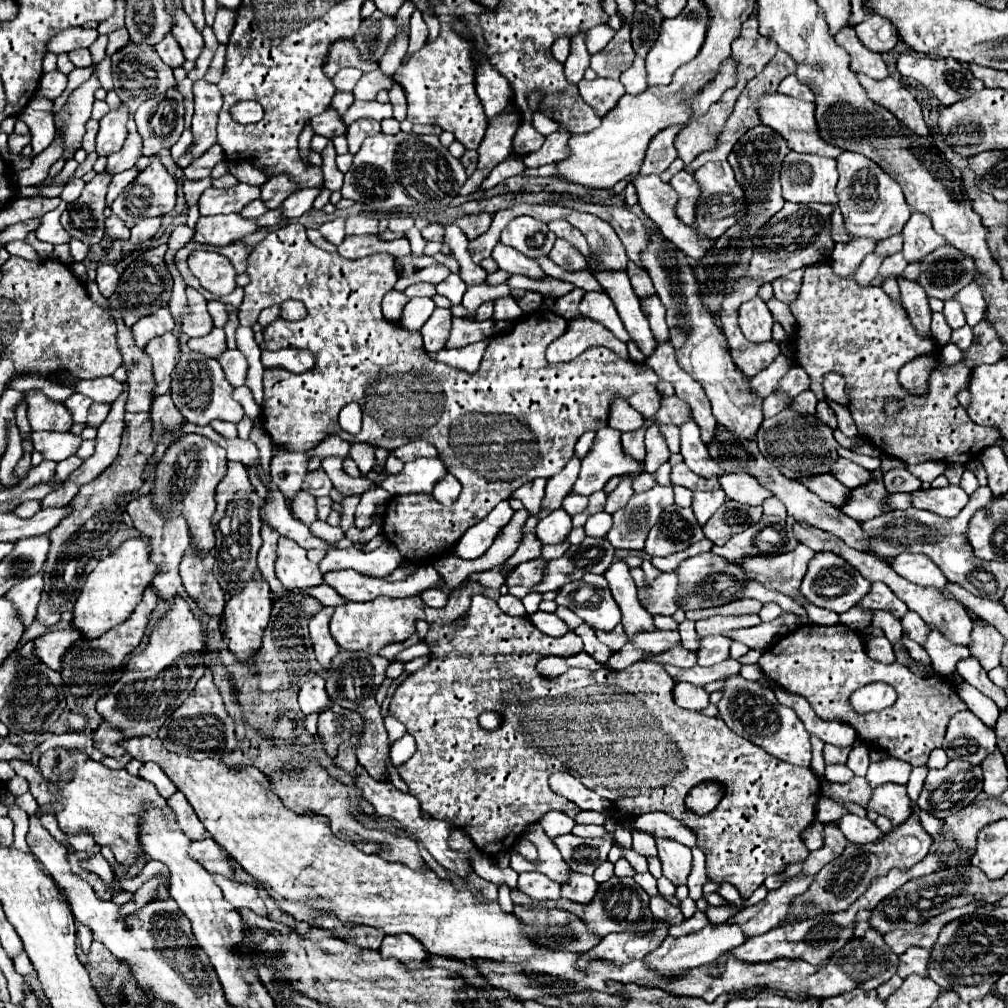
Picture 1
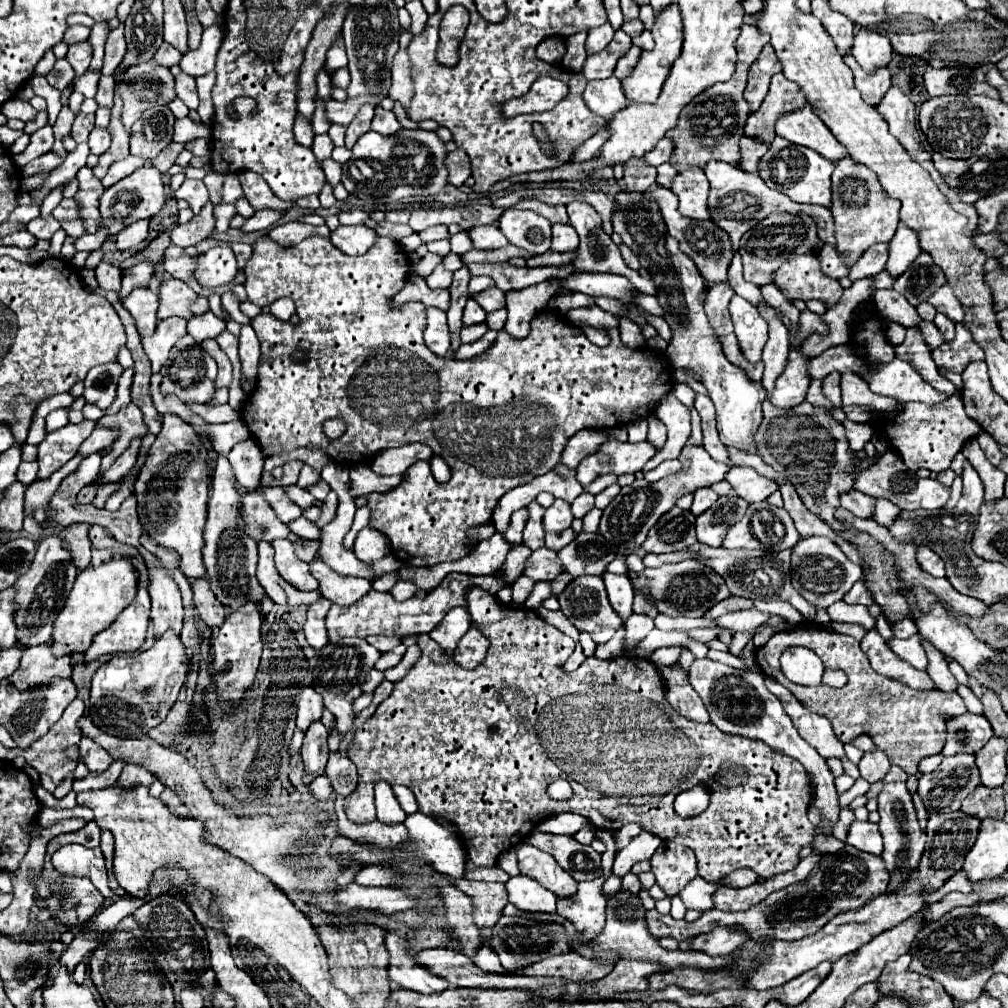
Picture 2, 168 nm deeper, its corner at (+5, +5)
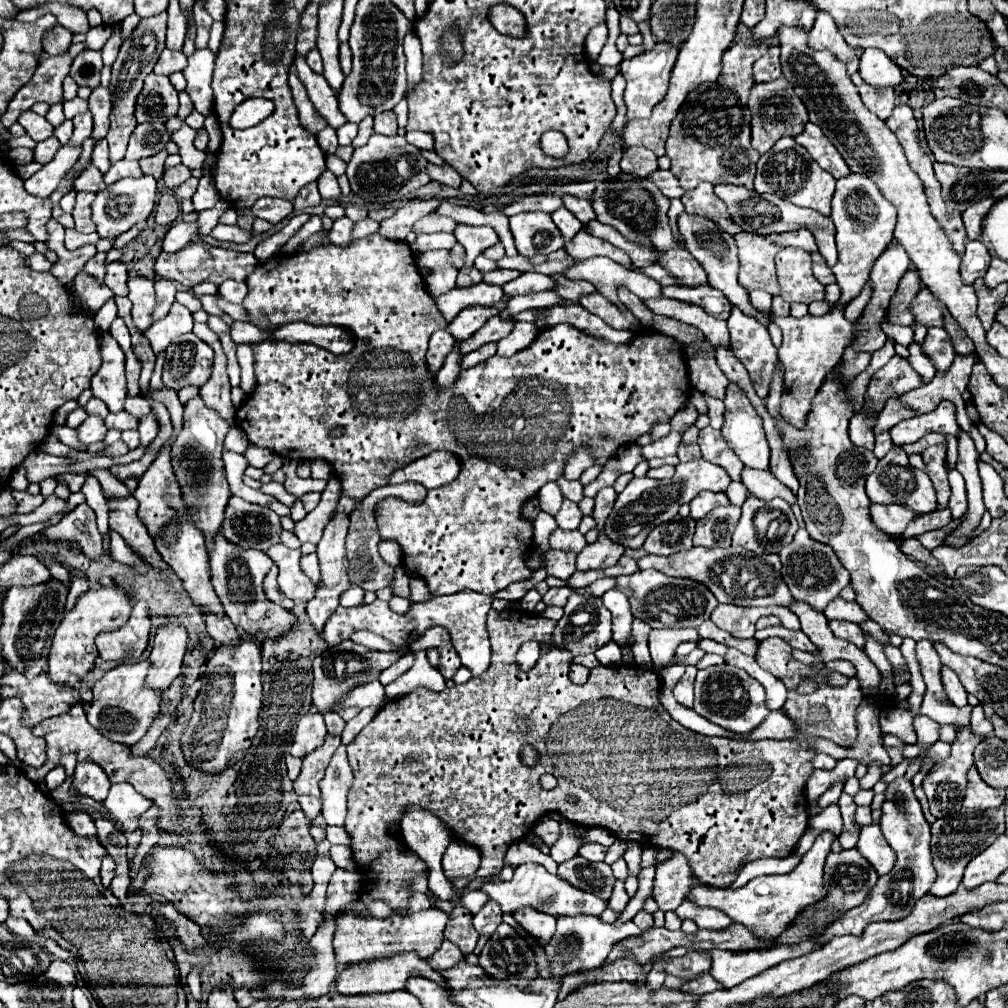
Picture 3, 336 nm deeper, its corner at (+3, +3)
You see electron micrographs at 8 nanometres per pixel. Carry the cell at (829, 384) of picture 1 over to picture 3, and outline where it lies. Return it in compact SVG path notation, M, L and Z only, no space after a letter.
M973 354L955 356L955 360L953 360L953 364L951 364L951 368L949 368L947 372L937 372L935 378L933 378L929 384L925 384L923 388L917 388L917 390L911 390L911 392L901 394L901 396L899 396L899 402L901 402L903 406L915 410L917 414L927 414L927 412L931 412L941 400L951 400L951 402L955 404L955 408L957 408L957 420L959 420L961 430L967 432L967 434L973 438L975 448L977 448L977 452L981 454L981 452L985 452L985 440L983 440L983 436L977 432L977 426L973 426L973 422L969 420L969 416L967 416L967 412L965 412L965 402L963 402L963 398L961 398L961 392L967 388L967 382L969 382L969 376L971 376L971 368L973 368L975 362L977 362L977 358L975 358Z

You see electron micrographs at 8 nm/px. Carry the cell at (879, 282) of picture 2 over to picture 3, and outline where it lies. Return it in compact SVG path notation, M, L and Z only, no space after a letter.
M867 282L865 288L861 290L861 294L845 306L845 318L847 318L849 322L857 322L857 320L863 316L865 306L867 306L867 302L871 300L871 292L873 292L873 290L871 290L871 282Z

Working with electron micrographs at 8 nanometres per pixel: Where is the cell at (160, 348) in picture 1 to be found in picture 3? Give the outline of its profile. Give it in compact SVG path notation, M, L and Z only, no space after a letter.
M175 302L171 306L171 312L167 314L167 318L153 322L151 328L147 328L145 338L149 340L151 348L155 354L161 354L167 350L167 344L171 344L171 340L179 338L185 332L193 330L193 316L191 312L181 306L179 302Z

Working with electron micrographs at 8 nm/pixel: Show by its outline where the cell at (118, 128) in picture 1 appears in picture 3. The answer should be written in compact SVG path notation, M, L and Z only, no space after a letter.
M99 140L93 148L93 164L105 174L109 170L109 150L107 150L107 140Z

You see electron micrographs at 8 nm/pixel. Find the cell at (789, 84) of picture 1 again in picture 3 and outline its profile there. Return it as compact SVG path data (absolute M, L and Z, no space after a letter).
M777 78L771 82L761 82L755 84L749 96L749 108L753 114L751 120L751 146L759 152L765 154L781 136L797 136L807 118L807 108L805 104L795 96L791 84L785 78Z

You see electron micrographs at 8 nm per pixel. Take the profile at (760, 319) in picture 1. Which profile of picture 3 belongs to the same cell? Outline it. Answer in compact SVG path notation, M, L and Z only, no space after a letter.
M737 306L731 308L731 316L727 322L731 348L749 370L757 396L765 400L769 392L771 372L777 364L777 350L771 344L771 336L757 318L743 314Z

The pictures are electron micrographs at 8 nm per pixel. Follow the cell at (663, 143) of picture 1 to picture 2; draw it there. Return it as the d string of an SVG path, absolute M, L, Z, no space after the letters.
M663 138L663 140L659 140L659 144L657 144L649 154L645 154L645 160L647 160L651 166L661 166L661 164L669 162L671 150L673 150L673 146L671 146L669 138Z

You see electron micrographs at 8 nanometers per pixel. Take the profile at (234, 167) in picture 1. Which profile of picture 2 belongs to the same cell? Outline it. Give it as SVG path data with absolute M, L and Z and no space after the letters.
M239 172L239 182L243 186L245 198L253 206L253 210L289 210L295 206L295 202L285 202L277 198L271 188L265 184L265 180L259 174L253 172Z

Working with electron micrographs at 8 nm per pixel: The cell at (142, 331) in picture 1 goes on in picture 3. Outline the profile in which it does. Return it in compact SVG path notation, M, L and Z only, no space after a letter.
M129 278L127 280L129 288L129 300L133 302L133 322L137 330L145 332L151 326L151 314L155 308L155 290L153 290L153 280L147 278Z

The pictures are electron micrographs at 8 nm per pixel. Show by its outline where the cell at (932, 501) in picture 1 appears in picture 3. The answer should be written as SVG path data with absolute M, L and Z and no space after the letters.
M893 446L887 452L887 456L883 456L879 460L877 470L867 476L867 496L871 498L871 502L901 504L901 506L907 506L909 510L913 510L917 514L933 512L937 508L937 498L935 498L933 482L929 480L929 476L923 470L913 468L913 472L911 472L911 464L909 464L907 454L903 452L901 446Z

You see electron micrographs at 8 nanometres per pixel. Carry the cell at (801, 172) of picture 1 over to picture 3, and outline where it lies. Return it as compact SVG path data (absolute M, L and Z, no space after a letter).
M785 136L775 142L775 146L765 152L757 162L757 174L755 174L755 190L759 194L771 192L785 200L789 200L795 206L813 208L825 216L831 214L831 198L835 190L835 178L819 168L819 164L811 158L809 152L805 152L803 146L795 144L793 138Z

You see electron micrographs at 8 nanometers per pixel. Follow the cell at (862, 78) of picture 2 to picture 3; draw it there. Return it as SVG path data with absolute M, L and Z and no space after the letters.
M855 72L855 74L851 76L851 80L853 80L853 84L857 86L863 104L865 104L873 114L877 114L881 120L885 120L885 118L891 116L891 110L893 110L893 106L895 106L893 88L871 88L871 86L859 76L859 72Z

